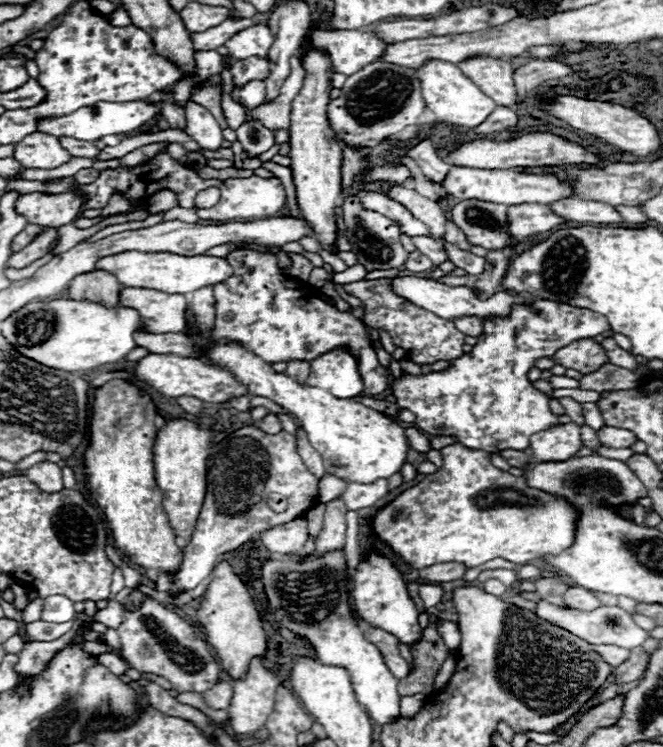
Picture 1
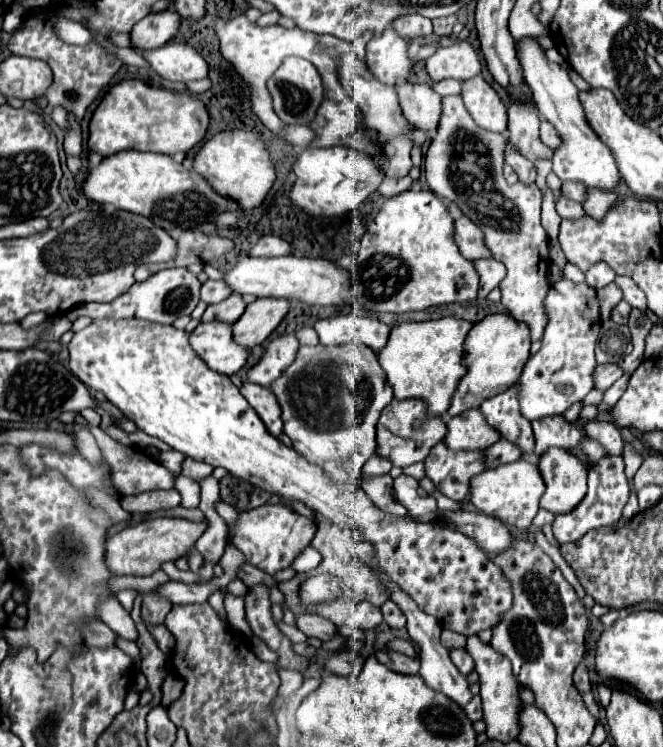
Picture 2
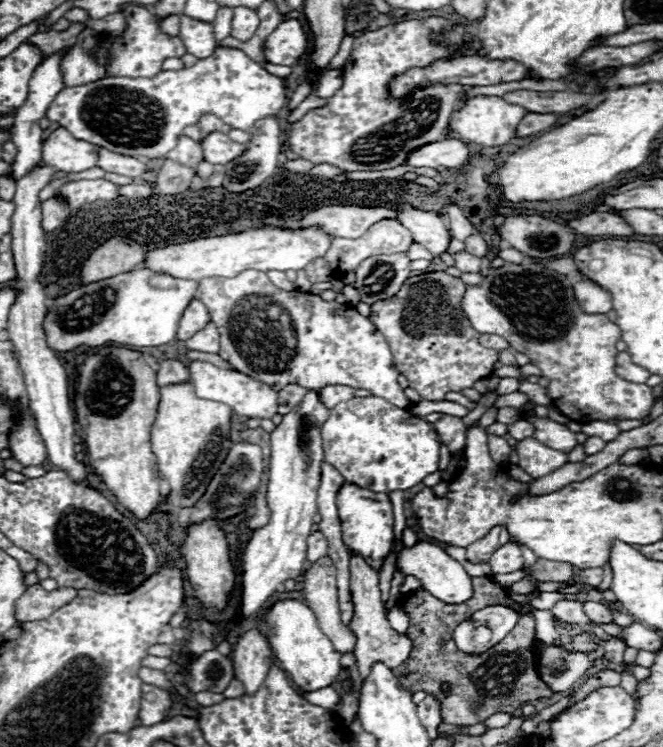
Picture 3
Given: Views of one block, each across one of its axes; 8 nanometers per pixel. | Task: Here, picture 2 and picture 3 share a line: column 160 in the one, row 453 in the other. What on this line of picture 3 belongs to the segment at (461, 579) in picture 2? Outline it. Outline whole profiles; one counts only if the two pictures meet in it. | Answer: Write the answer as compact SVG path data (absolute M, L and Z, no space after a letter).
M376 396L352 398L336 404L322 426L322 440L324 440L324 460L330 462L346 480L362 488L368 488L372 492L408 490L420 484L428 474L438 470L440 444L442 444L440 436L436 434L430 422L412 416L408 410L398 408L386 402L384 398L376 398Z

